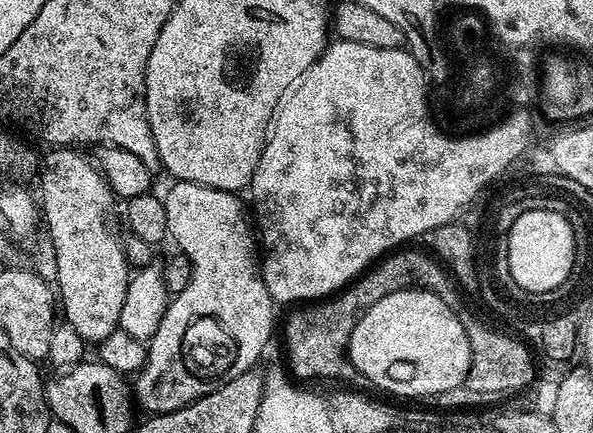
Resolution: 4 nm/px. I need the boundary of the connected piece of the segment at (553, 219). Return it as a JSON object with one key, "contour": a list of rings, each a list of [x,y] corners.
{"contour":[[[526,210],[514,219],[506,233],[508,267],[512,279],[523,289],[551,289],[570,268],[570,234],[573,233],[564,214],[548,210]]]}

